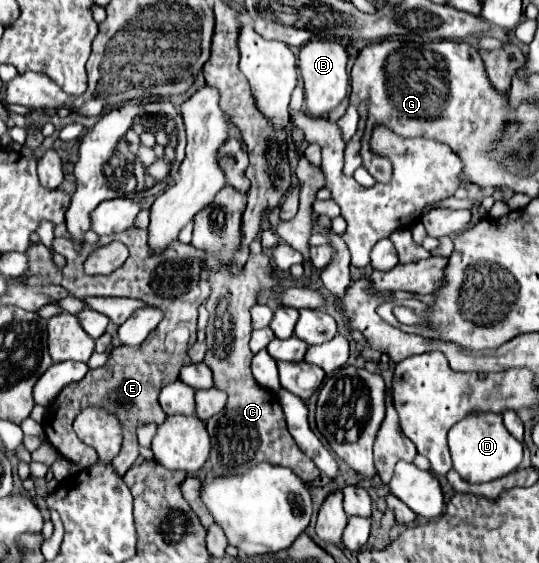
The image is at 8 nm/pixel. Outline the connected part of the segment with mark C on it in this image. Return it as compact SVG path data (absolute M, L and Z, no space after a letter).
M266 254L250 256L248 264L244 266L244 272L240 272L240 276L232 276L232 278L234 280L228 280L228 276L212 276L212 296L208 296L208 300L206 300L210 320L208 320L208 326L206 326L206 346L208 346L208 350L206 350L206 356L204 356L204 364L214 372L214 386L228 394L226 408L206 422L206 430L212 438L212 452L210 452L212 472L216 476L218 474L236 474L236 472L246 472L254 464L268 462L268 464L276 464L276 466L286 466L298 478L302 478L304 482L312 482L320 476L320 470L296 446L294 438L286 430L286 422L284 422L282 408L278 404L278 396L274 392L266 390L266 388L260 388L256 384L252 372L250 372L250 360L254 356L250 346L248 346L250 332L252 332L250 308L256 304L256 296L262 288L266 288L266 290L276 288L276 278L272 276L272 268L270 268L270 258Z

